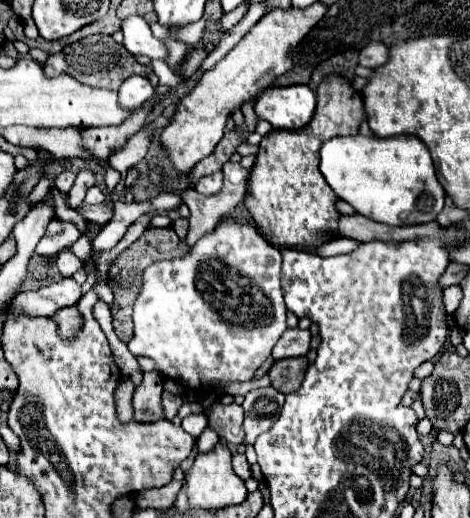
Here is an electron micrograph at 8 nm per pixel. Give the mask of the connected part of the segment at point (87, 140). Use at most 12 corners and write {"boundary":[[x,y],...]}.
{"boundary":[[137,110],[123,126],[83,130],[83,146],[107,158],[143,128],[151,110]]}

